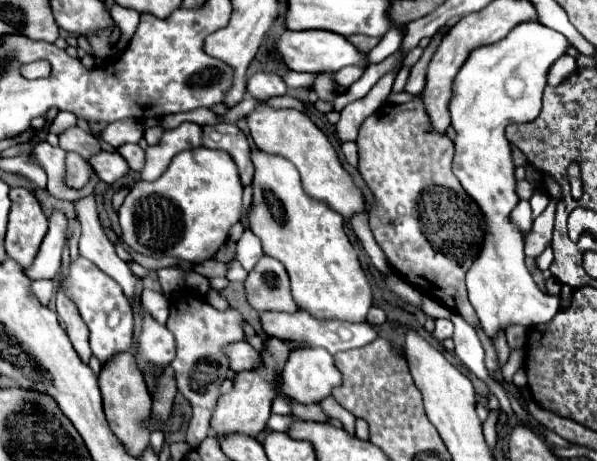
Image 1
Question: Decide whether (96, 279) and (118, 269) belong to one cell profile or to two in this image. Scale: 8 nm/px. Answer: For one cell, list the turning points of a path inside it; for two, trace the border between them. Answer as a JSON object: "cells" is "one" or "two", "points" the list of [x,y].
{"cells":"two","points":[[80,256],[89,259],[97,267],[107,272],[107,275],[110,275],[123,288],[124,294],[128,297],[128,302],[134,305]]}

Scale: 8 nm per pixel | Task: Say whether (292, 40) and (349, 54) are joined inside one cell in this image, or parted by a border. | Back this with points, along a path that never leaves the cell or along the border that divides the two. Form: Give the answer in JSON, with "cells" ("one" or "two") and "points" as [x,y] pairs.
{"cells":"one","points":[[298,39],[321,47]]}

